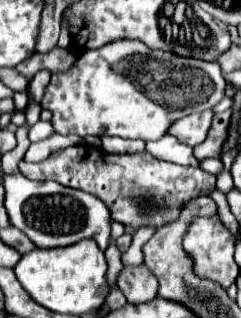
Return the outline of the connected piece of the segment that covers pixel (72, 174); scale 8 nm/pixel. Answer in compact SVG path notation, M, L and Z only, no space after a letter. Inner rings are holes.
M77 144L77 146L69 146L65 150L53 152L49 158L37 162L37 164L29 164L29 162L21 162L19 164L21 174L27 176L29 180L55 180L63 186L69 188L77 188L77 190L85 190L93 196L97 196L99 200L105 202L105 206L111 212L111 218L131 226L131 228L141 228L141 226L153 226L153 228L161 228L163 224L169 224L173 220L177 220L181 208L199 196L209 196L215 190L215 176L209 172L203 172L199 168L191 168L191 166L177 166L173 162L163 162L153 158L149 152L137 152L137 154L129 154L129 156L117 156L117 154L109 154L103 148L95 148L91 144Z

